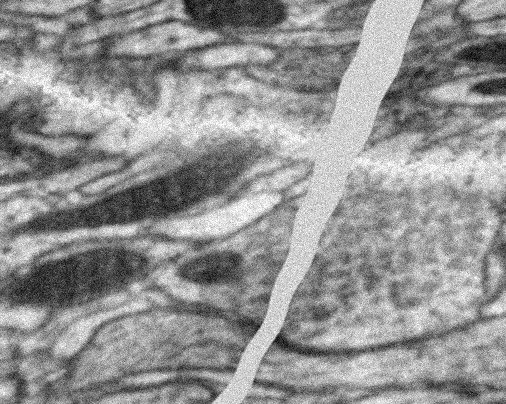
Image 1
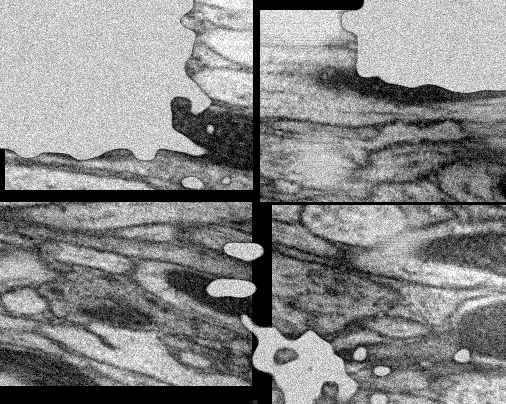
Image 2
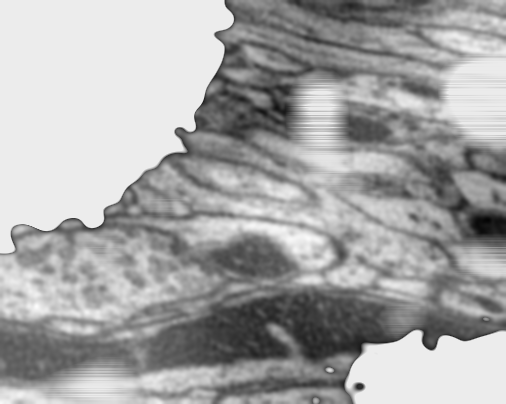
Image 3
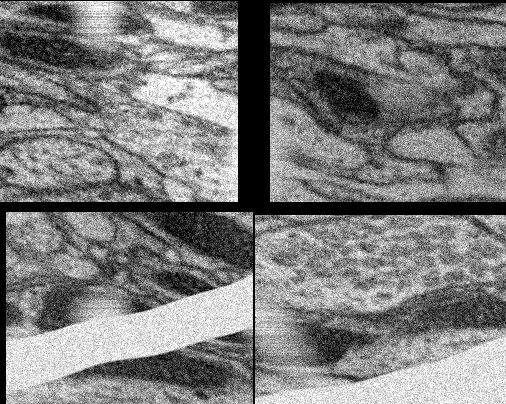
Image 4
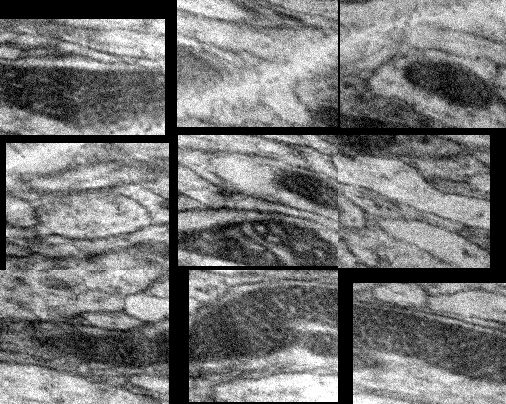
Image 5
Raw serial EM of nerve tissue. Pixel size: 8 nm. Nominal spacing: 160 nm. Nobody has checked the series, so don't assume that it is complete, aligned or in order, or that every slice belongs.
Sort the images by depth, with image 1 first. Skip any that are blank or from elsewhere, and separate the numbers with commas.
1, 4, 3, 5, 2

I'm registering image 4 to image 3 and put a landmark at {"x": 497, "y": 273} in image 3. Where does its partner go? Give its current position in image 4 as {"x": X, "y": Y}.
{"x": 225, "y": 267}

